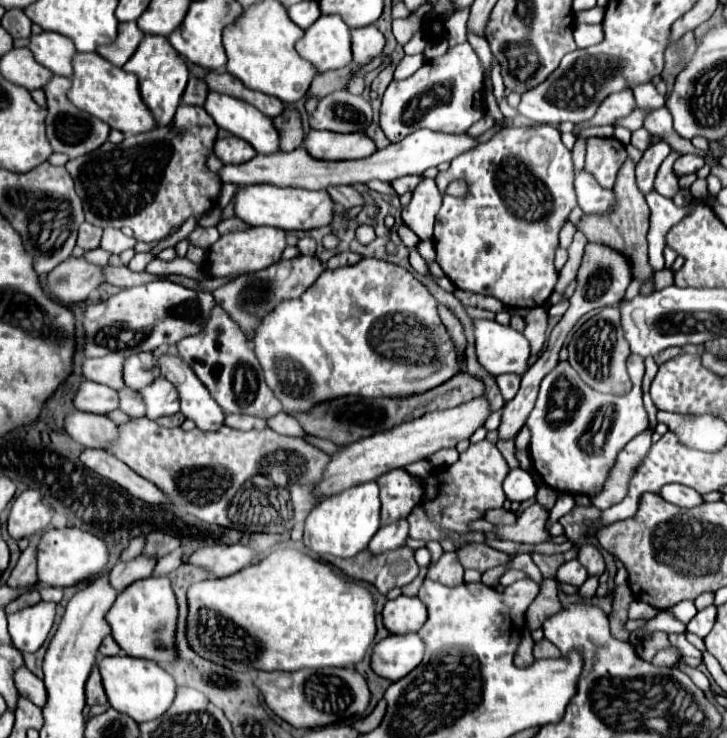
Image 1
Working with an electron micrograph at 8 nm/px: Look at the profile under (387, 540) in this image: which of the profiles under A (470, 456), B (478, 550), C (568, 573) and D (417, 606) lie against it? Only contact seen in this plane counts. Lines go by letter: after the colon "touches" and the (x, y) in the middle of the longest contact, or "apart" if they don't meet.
A: touches (408, 526)
B: apart
C: apart
D: apart

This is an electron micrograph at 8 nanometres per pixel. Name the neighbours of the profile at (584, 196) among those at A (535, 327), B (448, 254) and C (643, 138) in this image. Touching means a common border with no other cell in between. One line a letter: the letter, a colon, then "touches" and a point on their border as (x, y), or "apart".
A: apart
B: touches (574, 189)
C: apart

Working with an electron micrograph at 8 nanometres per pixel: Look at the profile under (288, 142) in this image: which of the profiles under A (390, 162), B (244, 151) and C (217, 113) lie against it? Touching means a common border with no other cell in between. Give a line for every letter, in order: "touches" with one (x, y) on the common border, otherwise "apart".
A: touches (293, 150)
B: apart
C: touches (278, 132)

